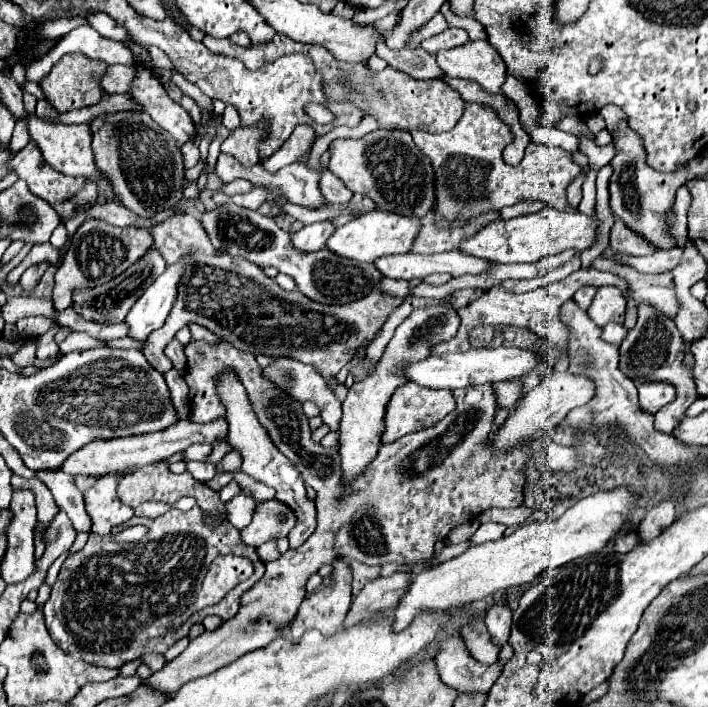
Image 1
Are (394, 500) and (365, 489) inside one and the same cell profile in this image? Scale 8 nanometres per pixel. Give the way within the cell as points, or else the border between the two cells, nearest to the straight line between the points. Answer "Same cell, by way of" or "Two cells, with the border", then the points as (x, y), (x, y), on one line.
Same cell, by way of (380, 494)

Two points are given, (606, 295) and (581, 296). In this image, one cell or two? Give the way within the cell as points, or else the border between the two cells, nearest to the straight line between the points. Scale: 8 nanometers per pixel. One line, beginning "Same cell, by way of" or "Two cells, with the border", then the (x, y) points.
Two cells, with the border (587, 311), (591, 307), (592, 301), (594, 300), (597, 287)

